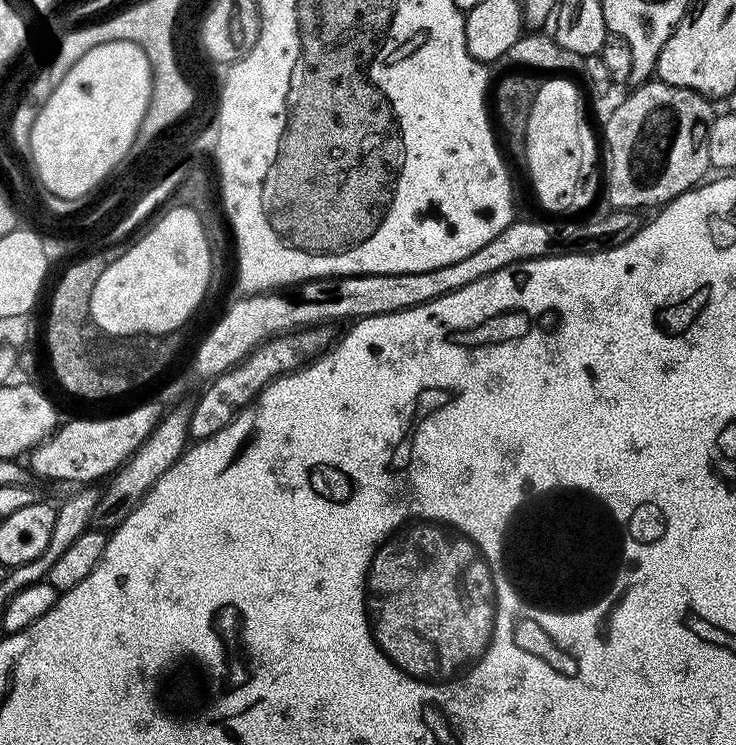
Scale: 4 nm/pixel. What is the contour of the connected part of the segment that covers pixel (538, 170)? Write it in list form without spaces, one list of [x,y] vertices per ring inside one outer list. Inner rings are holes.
[[[544,80],[540,85],[538,94],[534,98],[534,110],[531,119],[531,132],[528,132],[528,152],[531,153],[532,172],[535,172],[536,187],[539,191],[535,194],[535,199],[540,201],[542,207],[554,214],[564,214],[564,198],[562,198],[562,188],[566,188],[566,168],[572,164],[572,154],[566,142],[566,118],[590,118],[584,107],[584,100],[580,97],[580,92],[568,80]]]

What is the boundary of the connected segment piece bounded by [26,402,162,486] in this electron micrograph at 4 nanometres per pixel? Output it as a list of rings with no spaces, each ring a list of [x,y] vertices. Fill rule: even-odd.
[[[137,403],[101,424],[87,424],[81,418],[69,419],[69,424],[61,423],[47,440],[27,453],[26,467],[29,473],[46,480],[65,480],[71,486],[88,486],[100,482],[96,480],[111,477],[123,468],[160,423],[162,408],[148,403]]]

